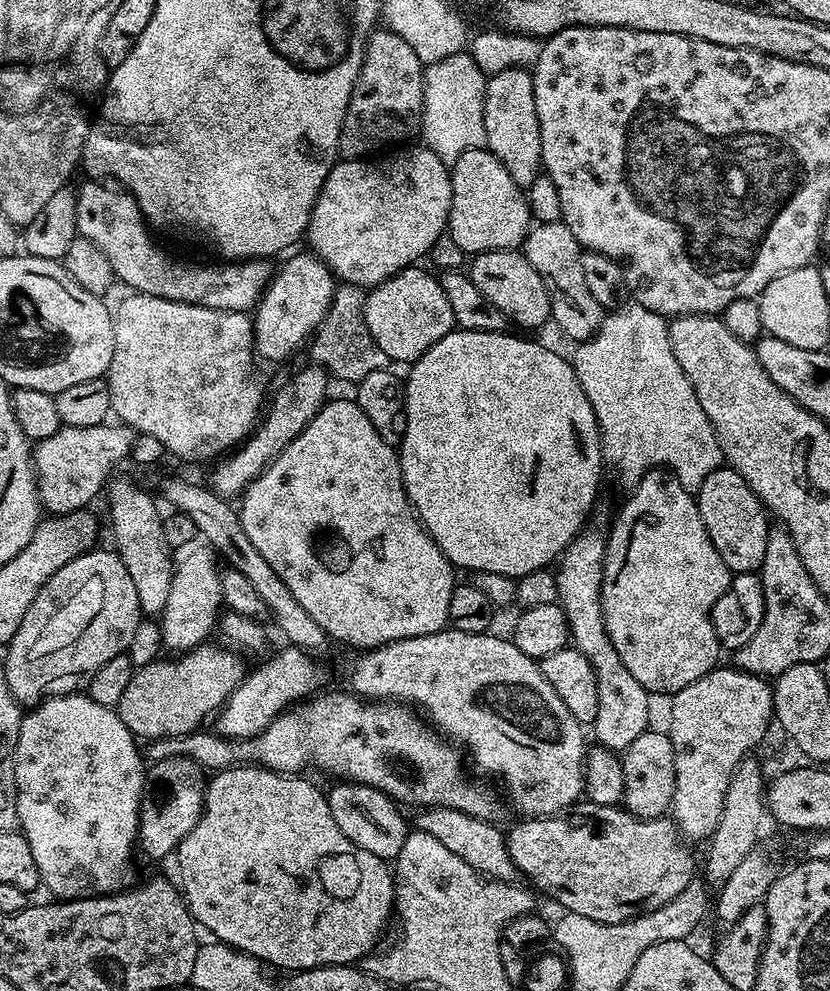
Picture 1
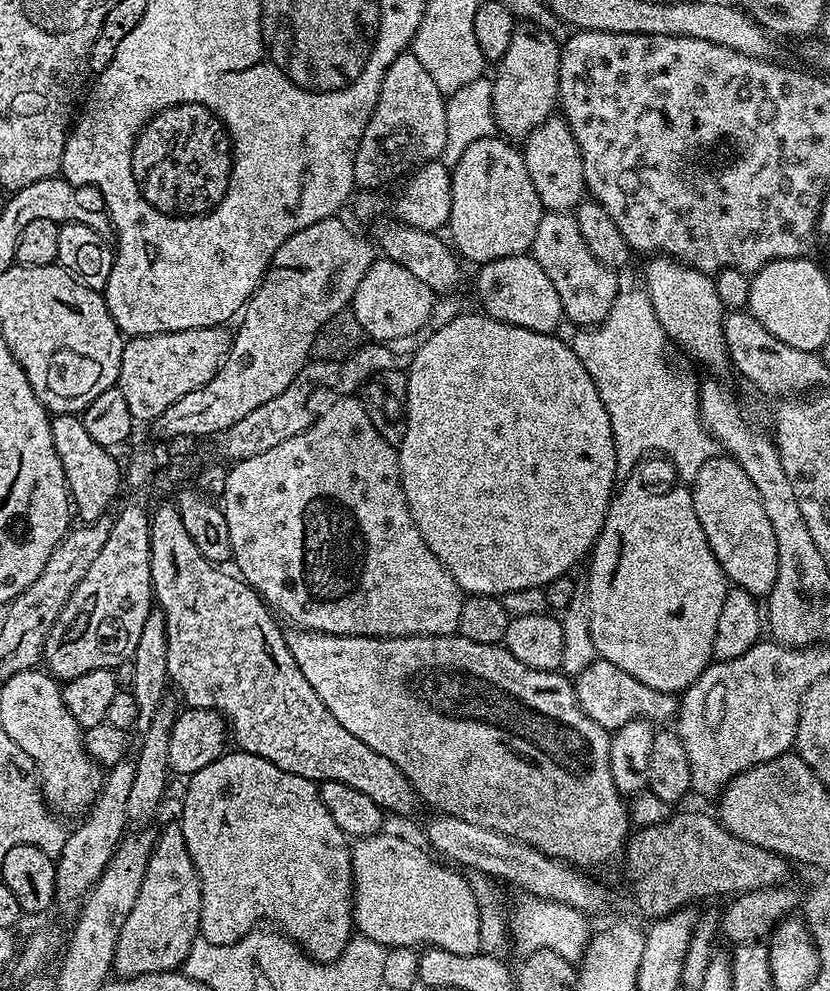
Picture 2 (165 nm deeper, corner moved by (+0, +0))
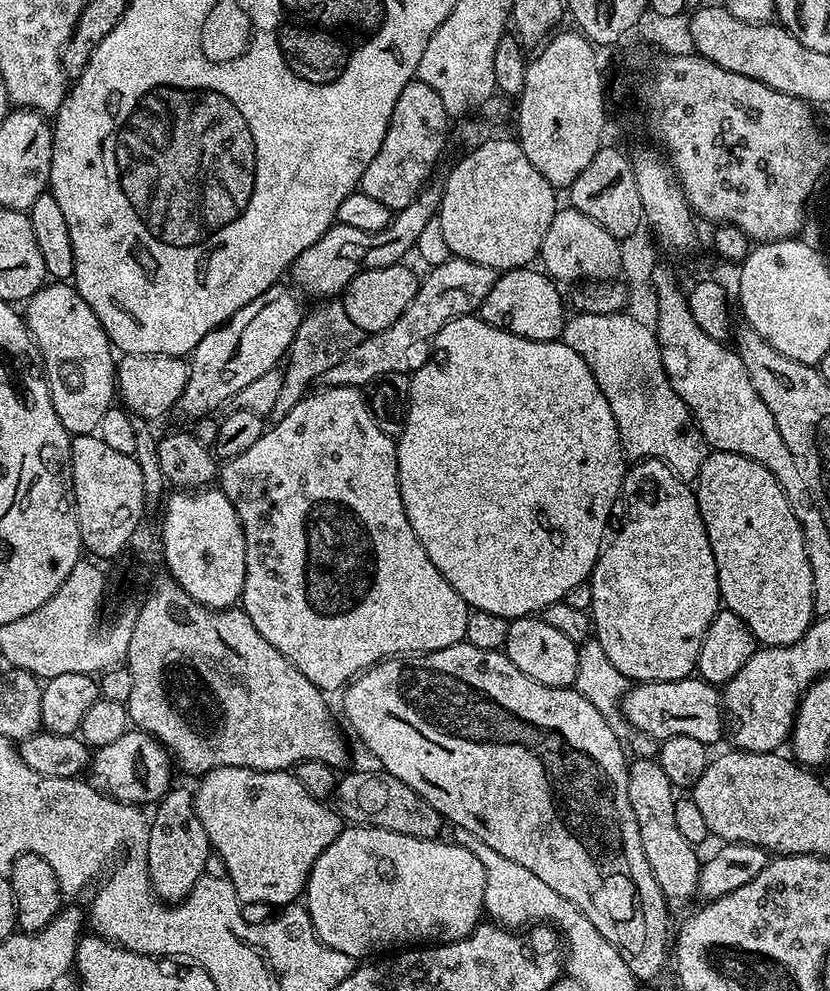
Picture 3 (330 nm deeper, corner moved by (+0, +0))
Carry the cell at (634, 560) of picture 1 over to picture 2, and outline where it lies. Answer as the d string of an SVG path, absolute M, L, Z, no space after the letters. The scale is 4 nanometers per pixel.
M648 458L641 460L637 471L623 477L618 491L613 495L612 503L608 506L608 517L604 519L600 536L596 539L590 559L587 561L589 564L586 591L590 610L590 634L594 638L594 646L599 659L614 662L614 666L618 666L618 670L626 670L626 674L630 674L630 678L638 678L638 682L642 682L654 690L680 694L704 673L709 664L713 663L712 647L714 646L714 634L718 630L718 614L722 614L722 602L726 602L730 581L724 575L718 558L714 558L714 550L710 550L710 542L706 542L702 522L698 522L698 514L694 510L692 493L678 479L678 473L671 459L651 460Z

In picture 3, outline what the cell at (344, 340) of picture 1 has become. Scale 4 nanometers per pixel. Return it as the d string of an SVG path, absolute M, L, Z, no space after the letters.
M328 298L317 304L320 305L301 320L298 334L294 334L294 342L288 348L286 363L282 368L282 390L278 393L274 410L270 413L273 421L281 420L286 414L290 414L296 401L313 387L311 384L315 380L319 381L326 370L330 370L330 366L338 366L338 362L342 362L342 358L346 358L346 354L350 354L350 350L354 350L354 346L358 346L362 338L360 328L350 322L350 314L346 314L339 299Z

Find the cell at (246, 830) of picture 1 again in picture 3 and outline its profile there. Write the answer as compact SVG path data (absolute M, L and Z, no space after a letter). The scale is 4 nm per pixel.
M215 768L204 773L199 777L198 783L194 788L194 799L196 802L196 813L202 822L202 830L206 830L208 835L208 843L211 851L220 855L220 860L224 863L223 871L226 878L234 886L236 895L241 901L252 904L288 904L296 895L305 891L308 883L308 875L314 866L314 862L318 858L318 854L322 852L334 840L336 835L342 830L342 817L335 807L329 806L325 801L314 798L306 790L306 786L302 786L302 782L298 782L298 778L291 771L282 772L259 772L253 768Z

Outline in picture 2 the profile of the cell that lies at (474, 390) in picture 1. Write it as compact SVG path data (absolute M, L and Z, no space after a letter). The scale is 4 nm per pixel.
M461 314L446 322L442 330L428 332L426 342L422 342L410 357L406 368L408 421L406 434L398 446L400 481L408 509L414 518L414 526L418 526L426 546L430 546L438 562L442 562L444 569L452 575L461 592L473 596L502 598L510 594L510 590L543 588L554 582L554 578L569 575L573 571L571 568L591 553L600 536L604 519L608 517L608 506L612 503L614 485L618 480L616 447L610 414L606 414L606 406L602 406L602 398L598 398L598 390L590 374L586 374L586 366L578 362L578 354L574 354L571 343L564 341L563 344L556 334L526 330L495 320L487 314L479 315Z

